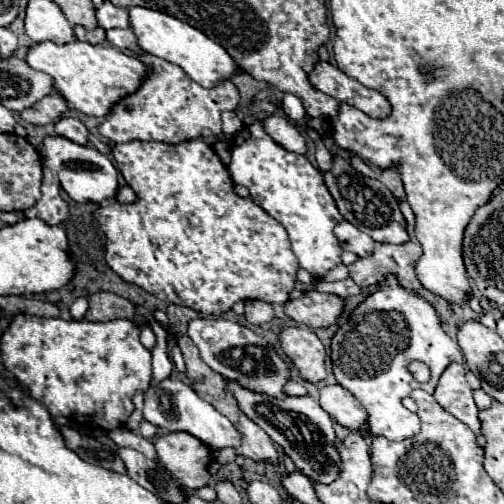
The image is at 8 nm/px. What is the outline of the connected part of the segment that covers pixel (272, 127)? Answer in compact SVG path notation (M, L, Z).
M282 115L266 117L264 119L264 129L284 149L294 151L294 153L302 153L302 155L308 151L304 135L300 131L296 131L296 125L290 123L286 117L282 117Z

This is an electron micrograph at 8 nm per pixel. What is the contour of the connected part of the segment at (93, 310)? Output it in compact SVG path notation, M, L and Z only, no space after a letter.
M94 293L88 297L90 309L86 311L88 321L112 321L112 319L134 319L136 309L130 301L114 293Z

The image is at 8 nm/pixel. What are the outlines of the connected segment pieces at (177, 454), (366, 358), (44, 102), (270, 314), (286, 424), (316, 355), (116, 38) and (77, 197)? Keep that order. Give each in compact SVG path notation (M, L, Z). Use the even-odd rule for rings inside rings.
M176 431L176 433L168 433L168 435L162 435L156 439L154 443L156 447L156 453L158 453L158 459L160 463L174 475L174 479L178 479L184 487L188 489L200 489L204 485L210 483L212 475L208 473L208 465L212 463L212 453L210 449L200 441L196 439L194 435L186 433L186 431Z
M386 275L384 281L380 281L378 289L374 293L370 293L348 317L348 321L344 325L338 327L338 331L332 337L332 363L334 363L334 377L336 381L346 387L348 391L352 391L352 395L362 403L362 407L368 411L368 423L370 423L370 433L372 435L384 435L386 439L392 441L400 441L400 439L408 439L412 435L416 435L420 431L420 419L416 413L408 411L402 405L402 399L408 397L414 389L424 389L428 393L434 391L440 375L444 373L444 369L450 363L464 363L464 355L462 349L456 341L452 341L444 329L442 323L436 315L434 305L424 299L418 293L406 291L396 275ZM410 361L424 361L430 367L430 381L420 385L412 379L412 375L408 373L408 363Z
M52 93L52 95L42 97L42 99L40 99L38 103L34 103L32 107L24 109L24 111L20 113L20 117L22 117L26 123L32 123L32 125L46 125L46 123L50 123L50 121L60 119L66 111L68 111L66 101L64 101L58 93Z
M246 301L246 319L254 325L262 325L274 319L274 309L264 301Z
M226 381L226 383L228 383L228 389L232 391L232 395L236 397L240 409L258 427L262 427L270 435L270 439L284 449L284 453L288 453L294 459L296 469L300 469L304 475L308 475L310 481L332 483L336 479L336 475L340 471L340 457L338 457L338 451L334 445L336 435L334 435L330 415L326 415L326 411L320 407L320 403L316 399L306 395L306 397L288 397L288 399L280 401L270 395L252 393L234 381Z
M288 327L282 331L282 349L294 361L300 375L312 383L326 377L326 351L322 341L308 327Z
M110 29L110 31L106 31L106 37L108 37L110 45L114 45L118 49L128 49L130 53L136 53L140 49L132 29Z
M48 135L48 137L44 137L44 143L42 143L42 163L44 163L44 167L50 167L50 171L54 171L58 175L62 189L76 203L88 203L88 201L100 203L100 201L116 195L118 171L112 165L112 161L94 147L78 145L60 135Z

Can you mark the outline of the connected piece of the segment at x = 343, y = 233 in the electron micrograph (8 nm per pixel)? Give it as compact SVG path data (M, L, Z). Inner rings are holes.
M340 221L338 227L334 229L334 235L338 237L342 249L352 251L358 257L370 255L374 251L374 241L366 233L362 233L360 229L356 229L352 223L348 223L348 221Z

